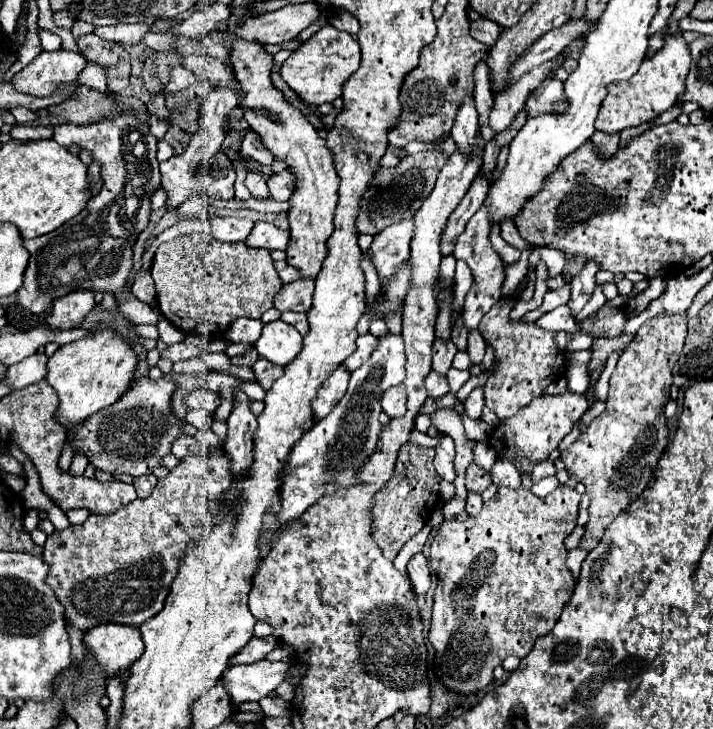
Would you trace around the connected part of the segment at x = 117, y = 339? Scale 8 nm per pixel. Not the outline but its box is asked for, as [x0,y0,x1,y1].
[46,327,138,427]

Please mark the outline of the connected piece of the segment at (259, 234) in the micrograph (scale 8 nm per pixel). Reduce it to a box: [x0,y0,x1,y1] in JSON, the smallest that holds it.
[246,221,290,249]

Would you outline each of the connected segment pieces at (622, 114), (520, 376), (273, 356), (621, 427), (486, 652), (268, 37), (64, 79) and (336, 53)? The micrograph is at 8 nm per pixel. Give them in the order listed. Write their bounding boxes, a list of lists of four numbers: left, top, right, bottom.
[[596,35,690,133],[478,297,566,419],[254,319,302,367],[562,311,686,551],[430,485,578,693],[234,3,320,43],[12,51,86,99],[282,25,360,105]]

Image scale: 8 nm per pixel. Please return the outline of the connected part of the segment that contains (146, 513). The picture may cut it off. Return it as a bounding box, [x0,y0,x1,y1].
[44,449,230,631]

